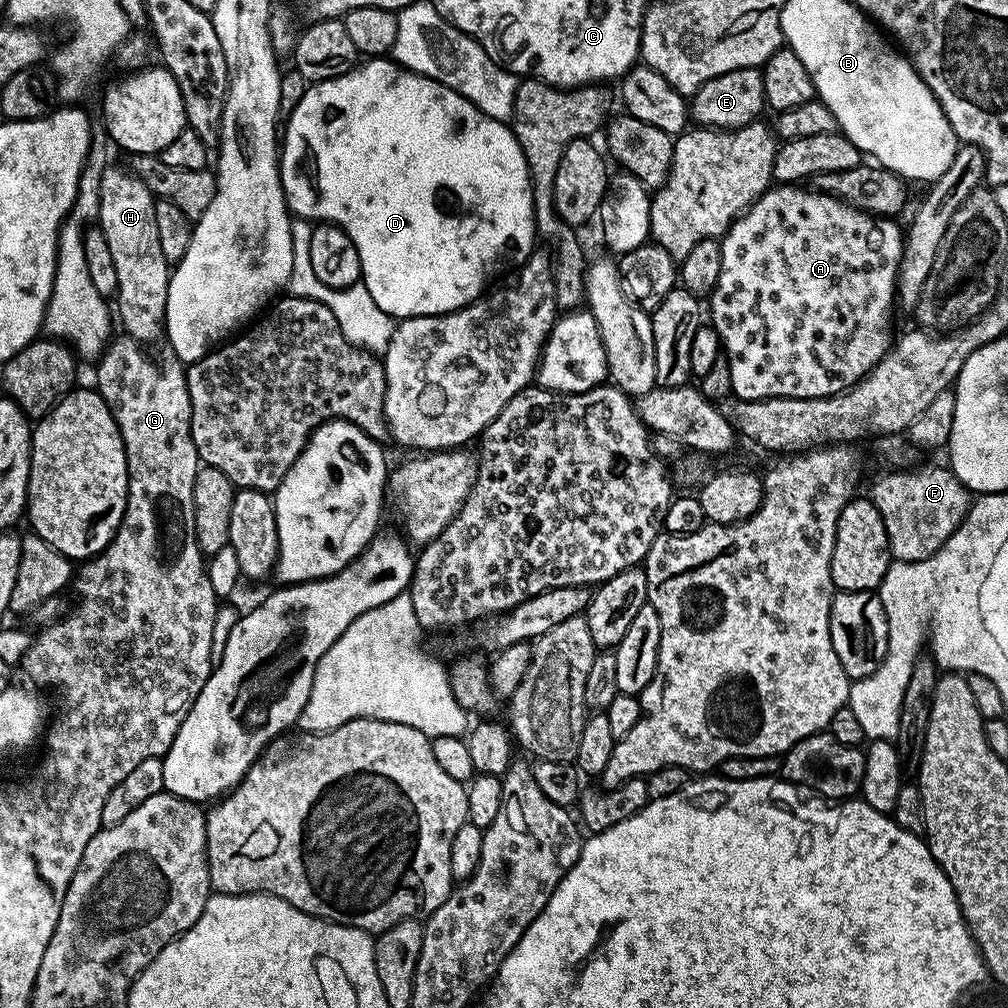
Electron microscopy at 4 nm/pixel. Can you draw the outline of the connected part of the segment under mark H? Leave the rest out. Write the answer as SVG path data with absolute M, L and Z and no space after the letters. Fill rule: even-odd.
M112 164L105 167L102 182L99 184L99 210L96 213L96 222L106 237L106 243L110 245L110 255L114 257L114 267L118 269L114 308L118 313L119 323L120 320L124 323L123 331L127 335L141 342L156 340L159 336L161 339L166 298L168 297L170 265L168 259L162 255L162 246L158 242L155 201L149 188L131 171L116 168Z

